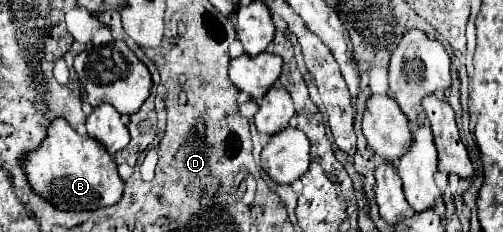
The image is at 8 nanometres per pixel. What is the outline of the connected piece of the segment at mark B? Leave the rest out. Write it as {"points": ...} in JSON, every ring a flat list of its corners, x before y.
{"points":[[67,121,51,123,47,141,25,161,27,179,35,193,63,211,93,211,115,205,123,195,123,181,117,175,113,157,91,137,81,137]]}

